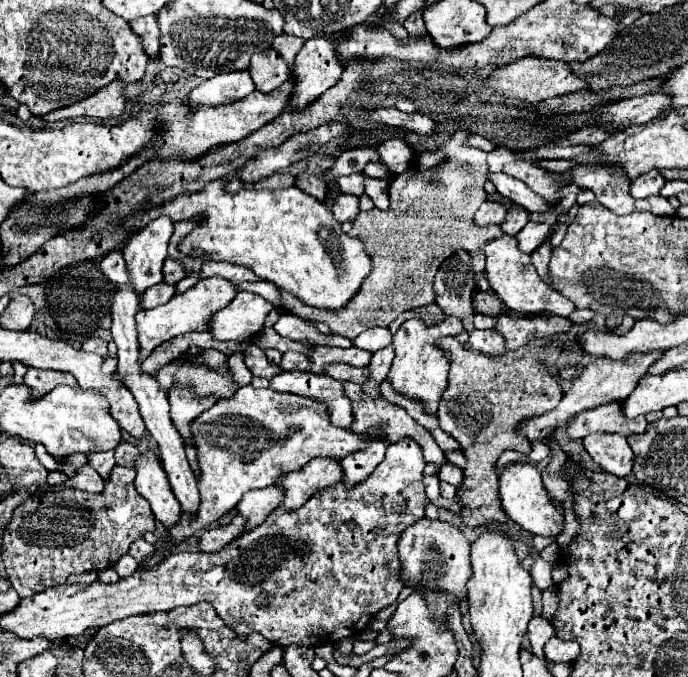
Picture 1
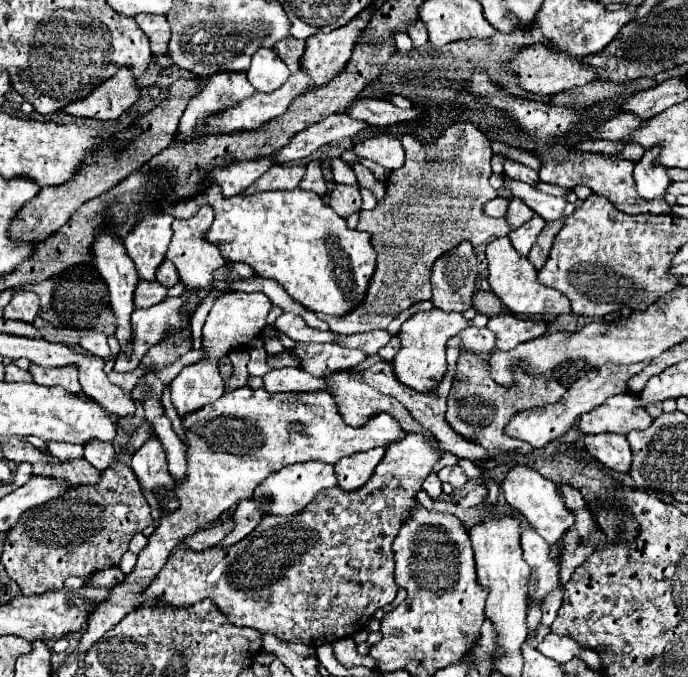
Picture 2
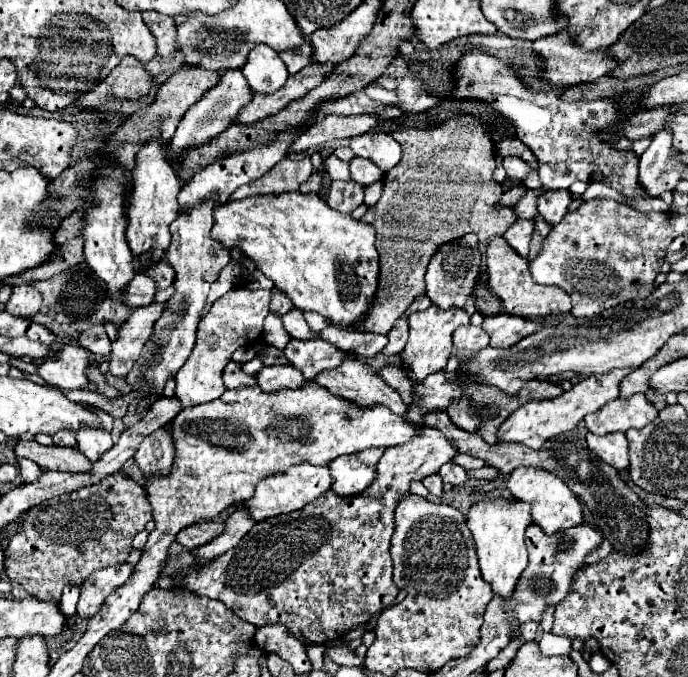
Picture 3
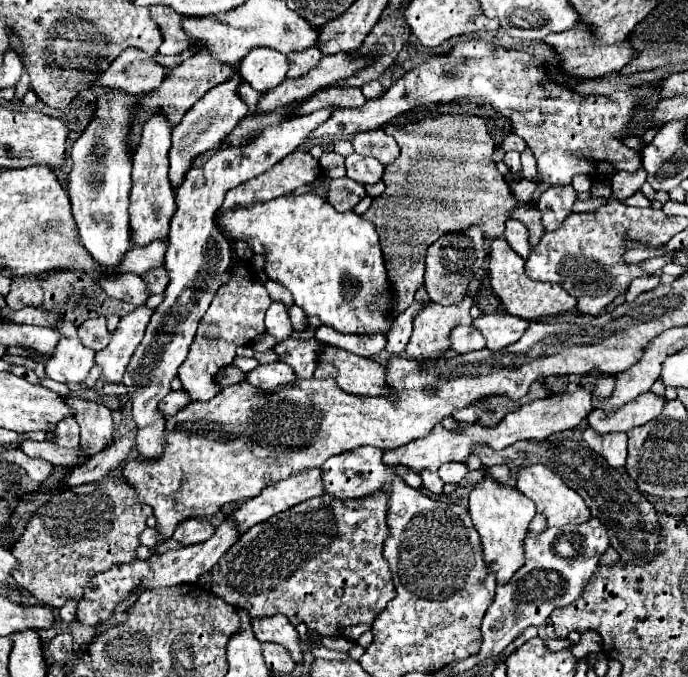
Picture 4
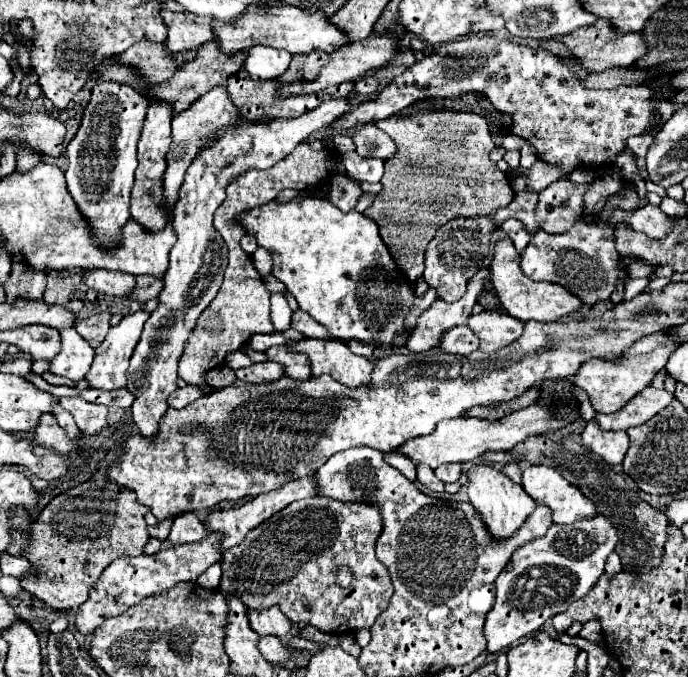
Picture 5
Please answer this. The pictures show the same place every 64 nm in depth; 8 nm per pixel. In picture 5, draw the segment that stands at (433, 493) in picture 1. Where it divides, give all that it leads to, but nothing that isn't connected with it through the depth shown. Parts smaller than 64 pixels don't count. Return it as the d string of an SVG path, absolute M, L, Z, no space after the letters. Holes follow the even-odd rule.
M418 464L416 470L418 470L418 480L420 480L428 490L432 490L432 492L442 492L442 490L444 490L444 482L434 476L434 470L432 470L432 468L428 468L428 466L424 466L424 464Z

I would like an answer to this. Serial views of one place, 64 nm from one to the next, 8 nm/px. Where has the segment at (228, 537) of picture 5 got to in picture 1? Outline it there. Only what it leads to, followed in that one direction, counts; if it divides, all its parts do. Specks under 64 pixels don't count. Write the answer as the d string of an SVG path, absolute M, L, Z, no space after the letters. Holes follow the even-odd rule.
M316 458L310 460L300 472L288 472L288 476L280 476L274 486L284 492L284 500L280 508L290 512L308 502L316 492L338 484L342 480L342 468L338 460L332 458Z

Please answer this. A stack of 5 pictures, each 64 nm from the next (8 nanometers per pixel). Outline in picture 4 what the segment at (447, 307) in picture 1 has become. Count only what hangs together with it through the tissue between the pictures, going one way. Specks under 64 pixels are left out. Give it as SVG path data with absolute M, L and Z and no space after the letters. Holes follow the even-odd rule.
M466 228L466 232L448 232L440 236L426 254L426 274L424 274L424 286L428 290L428 296L432 302L450 306L462 300L462 296L468 290L470 280L474 278L476 270L482 266L486 258L484 250L484 230L482 228Z

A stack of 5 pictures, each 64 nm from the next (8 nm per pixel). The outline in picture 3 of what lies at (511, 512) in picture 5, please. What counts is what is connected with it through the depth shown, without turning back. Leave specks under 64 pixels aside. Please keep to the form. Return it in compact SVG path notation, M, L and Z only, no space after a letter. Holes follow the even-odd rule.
M480 496L478 502L470 504L468 510L468 528L474 534L478 562L482 570L482 578L492 584L494 594L510 596L514 590L514 584L522 570L528 564L526 556L526 544L524 544L524 530L532 524L532 508L524 504L522 500L512 500L504 496Z

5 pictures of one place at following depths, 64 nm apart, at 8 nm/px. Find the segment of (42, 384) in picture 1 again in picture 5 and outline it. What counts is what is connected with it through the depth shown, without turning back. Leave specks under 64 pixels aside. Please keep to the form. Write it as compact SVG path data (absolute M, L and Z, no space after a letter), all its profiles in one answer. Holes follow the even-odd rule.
M74 326L60 330L60 336L62 336L62 350L50 362L50 372L78 382L86 376L86 372L92 366L94 348L78 334Z

